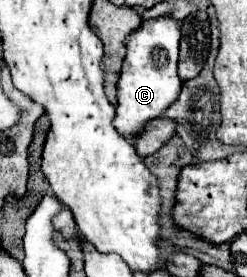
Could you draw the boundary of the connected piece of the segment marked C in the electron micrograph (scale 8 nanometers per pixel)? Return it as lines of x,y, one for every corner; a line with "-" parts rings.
159,17
147,19
143,25
127,39
127,55
123,61
121,77
117,83
117,115
115,115
115,129
125,137
133,139
151,119
163,117
173,101
177,101
181,93
181,77
177,73
177,59
179,59
179,39
181,31
173,17

